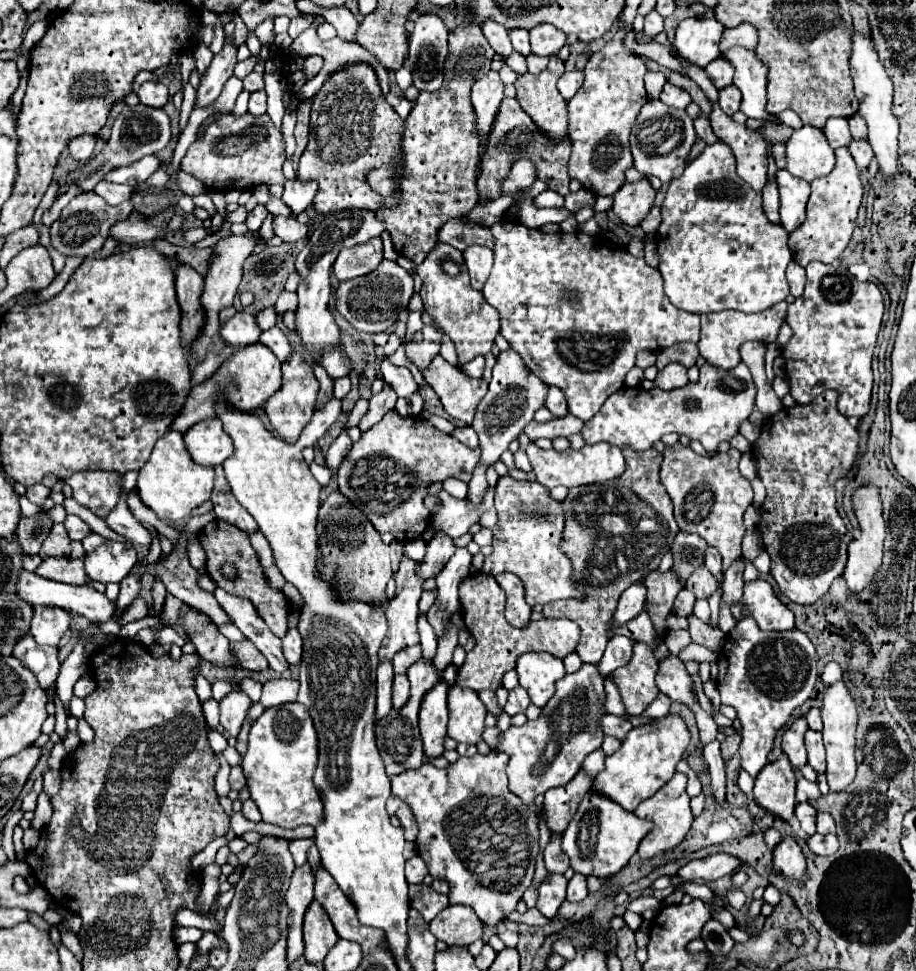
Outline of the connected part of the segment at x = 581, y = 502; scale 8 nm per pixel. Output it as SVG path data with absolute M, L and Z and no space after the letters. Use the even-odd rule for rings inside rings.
M624 448L624 458L626 458L626 472L620 478L614 478L604 484L590 484L590 486L574 486L570 488L568 496L562 500L562 510L566 516L566 526L562 530L562 552L570 556L570 562L574 566L574 580L578 582L578 588L586 598L566 598L558 602L550 602L544 606L544 618L568 618L574 620L580 626L580 642L578 642L578 656L582 662L592 662L596 664L606 648L606 642L610 640L612 634L624 634L636 642L646 642L646 644L660 644L662 638L656 636L656 630L650 622L650 616L642 612L642 618L634 618L626 622L626 626L616 626L612 628L614 620L614 610L620 594L634 582L640 582L650 570L656 570L662 556L670 550L670 544L674 536L678 534L678 526L672 514L672 502L660 482L660 464L662 456L652 448L646 452L632 452ZM632 552L642 552L642 560L634 558Z

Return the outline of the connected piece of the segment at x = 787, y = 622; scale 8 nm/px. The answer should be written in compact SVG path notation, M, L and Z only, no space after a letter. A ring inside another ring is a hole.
M758 578L744 586L744 596L734 608L734 616L740 618L740 606L746 604L750 616L758 622L762 630L790 630L794 628L794 614L780 602L772 586Z

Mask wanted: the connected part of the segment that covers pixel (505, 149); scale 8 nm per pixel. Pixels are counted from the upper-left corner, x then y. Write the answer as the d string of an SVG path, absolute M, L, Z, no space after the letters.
M504 98L498 108L498 118L494 120L490 134L486 136L486 150L478 164L478 184L476 184L478 196L480 196L478 204L486 204L486 202L500 198L502 178L506 178L506 174L508 174L510 162L516 162L518 158L530 158L538 170L538 180L546 182L548 190L554 190L554 192L566 196L570 192L568 190L570 176L568 176L568 168L566 168L570 150L572 150L572 142L568 136L554 142L552 138L542 134L538 130L538 126L534 126L534 120L520 108L516 98Z

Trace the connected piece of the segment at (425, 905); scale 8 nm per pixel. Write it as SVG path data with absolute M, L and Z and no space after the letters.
M410 884L410 906L422 914L426 922L430 922L440 910L448 906L448 898L444 894L438 894L428 884Z

